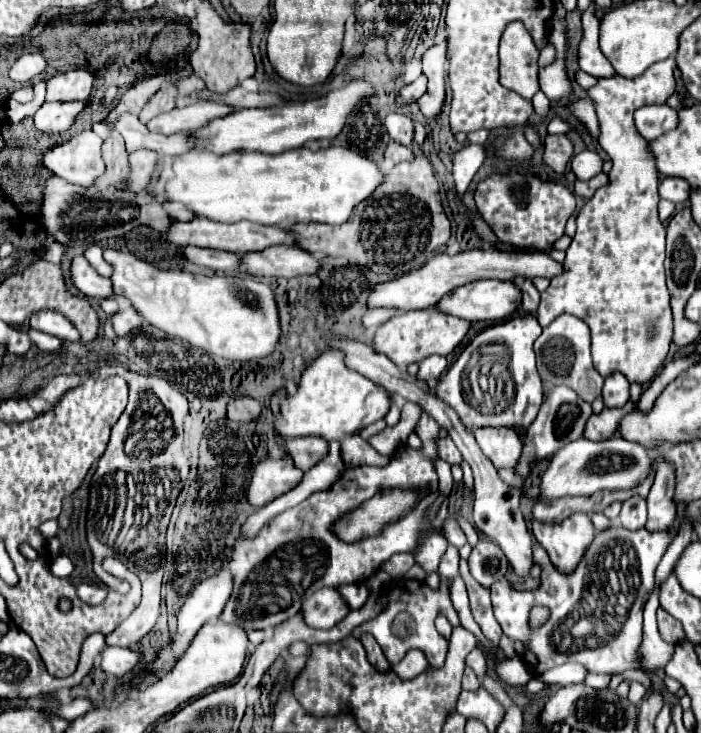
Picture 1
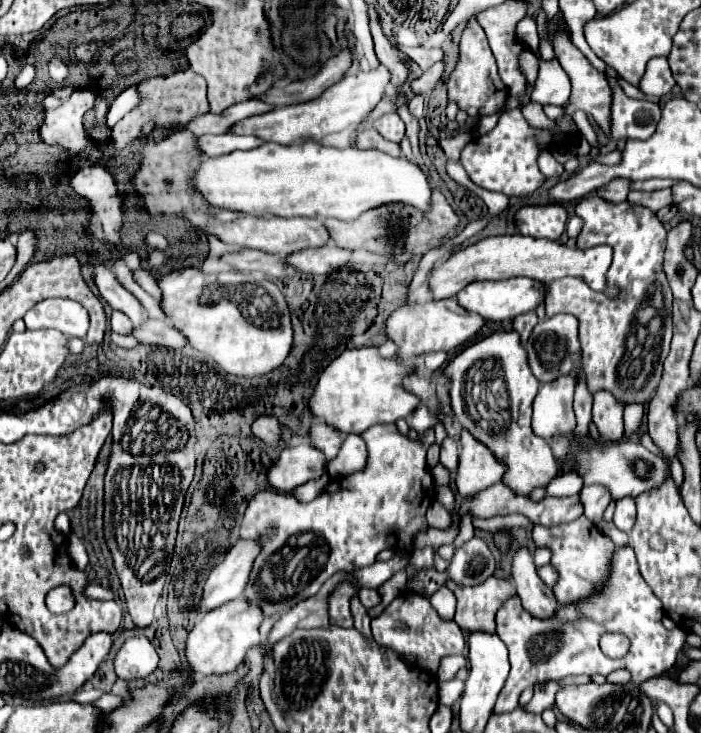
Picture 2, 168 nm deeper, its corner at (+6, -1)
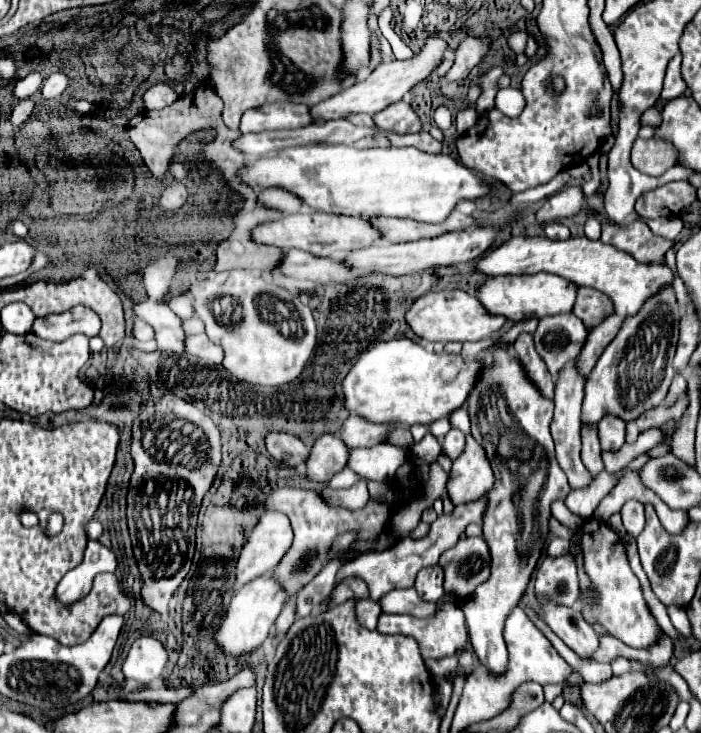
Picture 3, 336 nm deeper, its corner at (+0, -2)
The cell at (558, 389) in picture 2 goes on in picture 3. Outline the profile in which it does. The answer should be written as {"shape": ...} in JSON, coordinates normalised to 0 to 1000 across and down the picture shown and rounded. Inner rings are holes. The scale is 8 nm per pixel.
{"shape":[[[729,323],[723,332],[718,332],[709,340],[700,340],[689,353],[683,353],[680,370],[692,372],[692,375],[715,375],[715,372],[740,375],[740,372],[780,370],[780,372],[806,378],[823,389],[846,392],[857,400],[863,400],[874,411],[877,424],[869,435],[854,441],[849,446],[849,452],[843,452],[843,457],[840,457],[840,462],[829,479],[832,495],[826,495],[826,506],[832,506],[832,512],[843,509],[854,484],[883,454],[889,438],[900,430],[909,430],[909,424],[917,419],[917,413],[923,408],[937,402],[949,389],[957,389],[963,381],[957,364],[949,356],[912,359],[897,345],[883,342],[874,334],[863,334],[857,329],[843,329],[837,323],[815,323],[806,329],[786,329],[780,323]]]}

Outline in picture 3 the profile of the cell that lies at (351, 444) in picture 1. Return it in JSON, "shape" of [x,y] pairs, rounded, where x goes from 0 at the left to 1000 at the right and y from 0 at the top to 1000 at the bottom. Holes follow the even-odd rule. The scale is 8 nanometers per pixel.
{"shape":[[[544,604],[526,613],[504,613],[498,621],[498,634],[509,648],[529,656],[552,656],[563,651],[566,637],[583,623],[578,610],[563,610],[558,604]]]}

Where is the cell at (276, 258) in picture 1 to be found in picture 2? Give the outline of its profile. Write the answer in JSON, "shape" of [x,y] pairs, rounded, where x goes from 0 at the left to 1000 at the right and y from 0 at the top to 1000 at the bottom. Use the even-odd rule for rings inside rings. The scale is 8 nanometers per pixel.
{"shape":[[[458,336],[458,338],[438,338],[418,347],[409,347],[404,357],[415,363],[421,371],[432,374],[466,374],[484,363],[498,357],[498,341],[481,336]]]}

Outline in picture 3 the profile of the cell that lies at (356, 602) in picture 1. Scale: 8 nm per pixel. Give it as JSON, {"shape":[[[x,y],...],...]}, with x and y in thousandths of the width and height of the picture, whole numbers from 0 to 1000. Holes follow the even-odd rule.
{"shape":[[[589,801],[552,809],[541,820],[541,825],[546,828],[549,836],[581,836],[589,842],[615,842],[623,836],[623,828],[626,828],[626,823],[603,820]]]}

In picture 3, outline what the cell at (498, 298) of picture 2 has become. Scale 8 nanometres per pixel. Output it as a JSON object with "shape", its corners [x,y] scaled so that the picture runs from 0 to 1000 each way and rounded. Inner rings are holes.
{"shape":[[[763,372],[763,375],[709,375],[698,378],[683,394],[686,413],[698,427],[718,430],[729,438],[749,438],[757,432],[777,432],[795,427],[815,427],[823,405],[823,386],[815,386],[797,375]]]}

